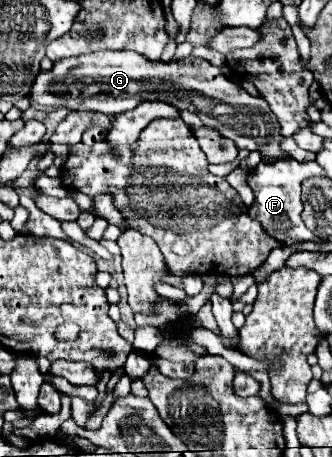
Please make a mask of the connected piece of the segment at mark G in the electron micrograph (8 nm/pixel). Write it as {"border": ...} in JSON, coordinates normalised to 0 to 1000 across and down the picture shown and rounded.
{"border":[[[295,112],[295,116],[259,116],[259,120],[235,120],[235,125],[211,125],[211,129],[187,129],[175,138],[163,138],[163,147],[151,155],[120,155],[114,168],[96,182],[90,208],[84,208],[102,225],[133,230],[133,234],[199,234],[217,243],[253,243],[253,239],[277,239],[277,243],[301,243],[313,252],[355,252],[373,247],[398,234],[410,234],[428,221],[500,221],[518,225],[536,239],[560,239],[572,247],[590,247],[608,269],[627,282],[657,287],[669,300],[687,300],[711,313],[711,322],[723,326],[747,326],[747,330],[783,330],[789,344],[837,344],[855,348],[861,339],[843,330],[843,269],[837,260],[819,252],[807,225],[795,225],[789,212],[759,212],[747,208],[723,182],[693,177],[663,147],[633,142],[620,129],[548,129],[548,133],[512,133],[512,138],[488,138],[488,133],[452,133],[434,120],[410,116],[410,112]]]}

